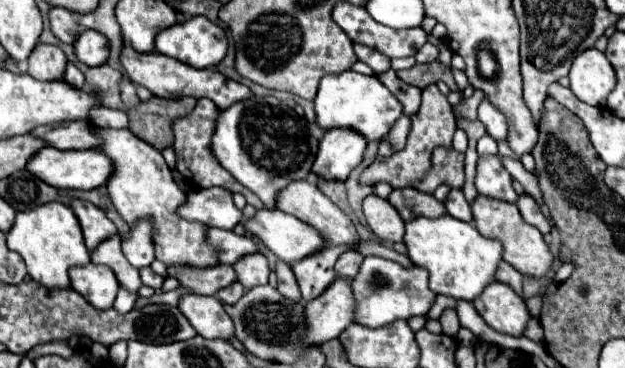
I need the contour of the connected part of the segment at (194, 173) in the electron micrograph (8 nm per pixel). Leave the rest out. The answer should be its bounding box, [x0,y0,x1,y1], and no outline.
[173,99,263,209]

